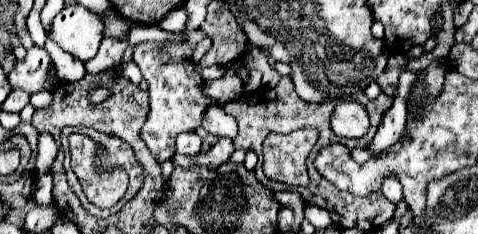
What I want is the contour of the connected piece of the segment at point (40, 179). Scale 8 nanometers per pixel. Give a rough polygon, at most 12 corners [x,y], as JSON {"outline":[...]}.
{"outline":[[52,172],[36,176],[36,204],[52,204]]}

